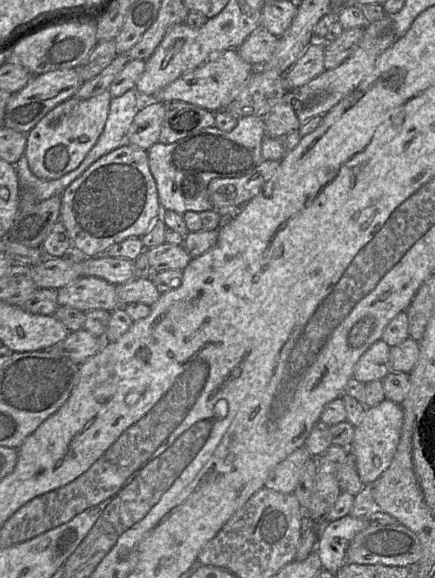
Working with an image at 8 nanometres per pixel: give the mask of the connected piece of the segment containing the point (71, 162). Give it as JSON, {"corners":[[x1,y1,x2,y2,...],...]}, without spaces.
{"corners":[[108,90,89,99,71,97,49,111,27,134,24,156,40,179,58,179,75,170,104,130,112,96]]}

